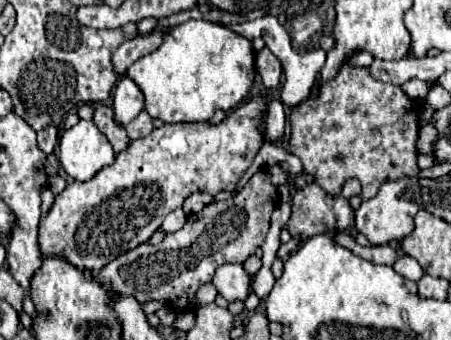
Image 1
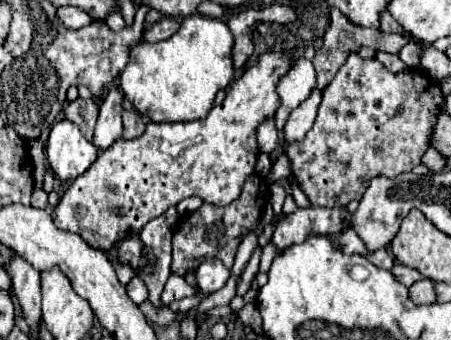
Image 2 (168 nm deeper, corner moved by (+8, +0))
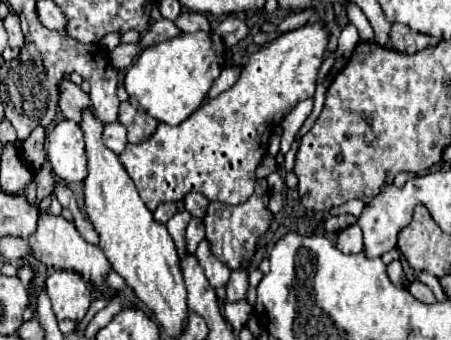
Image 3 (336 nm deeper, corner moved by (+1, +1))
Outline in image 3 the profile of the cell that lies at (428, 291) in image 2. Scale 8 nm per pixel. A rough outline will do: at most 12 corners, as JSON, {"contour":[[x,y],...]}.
{"contour":[[419,281],[409,285],[409,293],[421,303],[435,303],[431,289]]}

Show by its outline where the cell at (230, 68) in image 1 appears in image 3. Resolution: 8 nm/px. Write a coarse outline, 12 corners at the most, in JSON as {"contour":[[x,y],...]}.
{"contour":[[183,33],[125,73],[129,103],[179,125],[225,67],[223,39]]}

